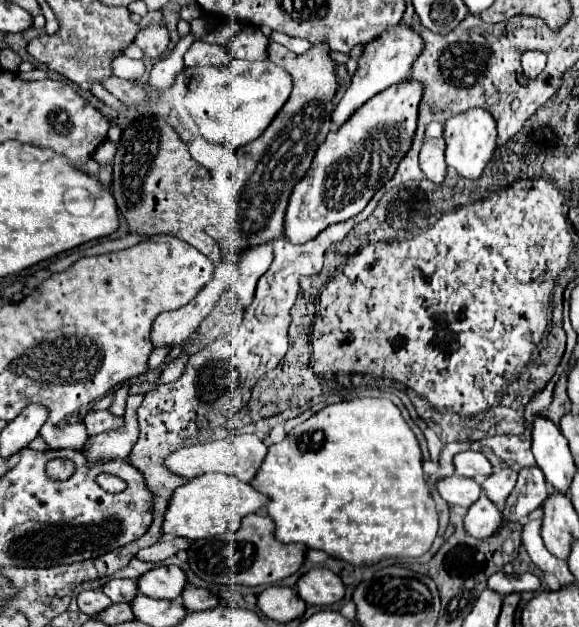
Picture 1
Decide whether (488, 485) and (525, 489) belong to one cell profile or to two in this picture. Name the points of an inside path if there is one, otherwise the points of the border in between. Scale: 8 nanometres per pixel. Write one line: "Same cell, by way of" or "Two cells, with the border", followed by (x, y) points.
Two cells, with the border (502, 508), (505, 506), (508, 496), (510, 496), (512, 490), (514, 490), (514, 488), (516, 487), (518, 472)

